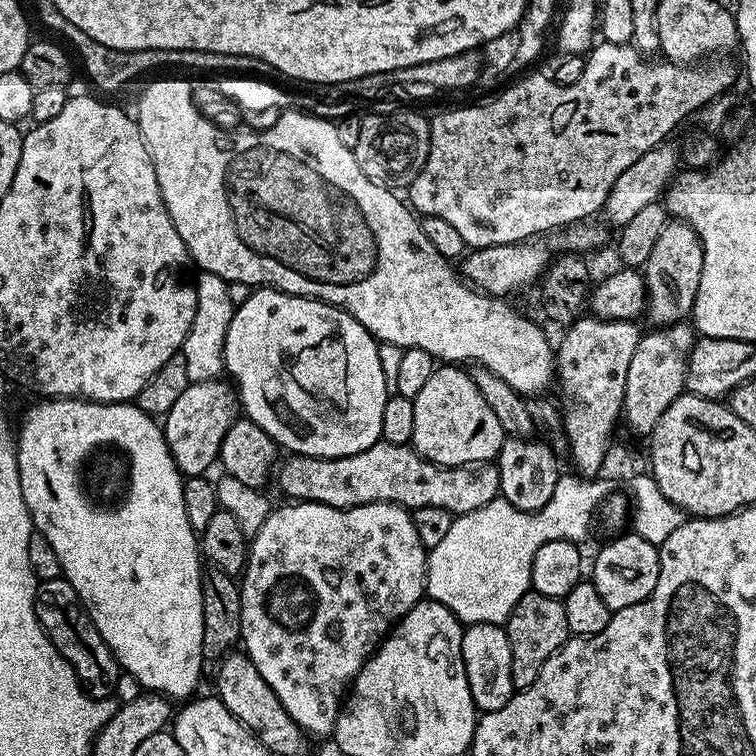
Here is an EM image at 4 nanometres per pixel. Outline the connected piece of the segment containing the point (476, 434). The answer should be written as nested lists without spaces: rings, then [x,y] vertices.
[[[437,367],[436,372],[430,374],[426,386],[422,386],[422,390],[418,390],[412,405],[414,406],[414,434],[411,447],[430,462],[441,464],[443,468],[453,468],[462,466],[466,462],[486,462],[497,459],[506,437],[506,433],[502,430],[502,422],[498,422],[497,416],[490,411],[486,398],[482,398],[478,386],[474,386],[474,382],[468,377],[468,373],[463,367]]]

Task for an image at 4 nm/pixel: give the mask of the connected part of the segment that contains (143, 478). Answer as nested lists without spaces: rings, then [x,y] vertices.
[[[44,398],[33,408],[24,412],[18,424],[18,435],[15,437],[18,470],[22,482],[22,498],[28,507],[32,519],[32,527],[37,532],[46,534],[50,546],[54,546],[54,554],[58,554],[58,562],[63,579],[74,586],[80,595],[80,601],[92,616],[94,626],[98,626],[98,634],[110,646],[116,655],[121,669],[134,678],[138,678],[141,689],[158,692],[169,698],[184,696],[188,698],[197,691],[196,683],[200,680],[200,668],[204,664],[202,654],[202,553],[198,543],[198,533],[190,526],[190,518],[186,514],[184,501],[184,482],[179,466],[168,449],[163,427],[153,417],[144,412],[135,402],[123,404],[100,404],[96,400],[83,398]]]

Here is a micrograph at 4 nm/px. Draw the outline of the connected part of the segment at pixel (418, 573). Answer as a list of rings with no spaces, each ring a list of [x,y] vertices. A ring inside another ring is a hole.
[[[288,502],[285,505],[285,508],[273,507],[269,511],[266,522],[262,522],[256,535],[251,537],[248,565],[245,566],[242,579],[239,581],[242,598],[240,639],[243,651],[254,662],[258,674],[266,678],[266,686],[274,690],[274,694],[287,712],[313,737],[324,736],[327,732],[329,735],[336,727],[336,715],[340,713],[346,689],[355,681],[356,675],[371,658],[381,640],[388,635],[392,625],[397,620],[401,620],[416,603],[425,599],[429,549],[422,546],[422,538],[418,538],[418,530],[414,530],[411,511],[398,504],[363,504],[353,508],[335,508],[311,502]]]

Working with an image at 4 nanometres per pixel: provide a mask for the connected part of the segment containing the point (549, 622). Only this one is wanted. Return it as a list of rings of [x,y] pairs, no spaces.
[[[529,590],[514,606],[506,621],[510,642],[510,674],[513,689],[530,686],[538,678],[538,670],[546,666],[546,658],[553,656],[570,639],[563,599]]]

